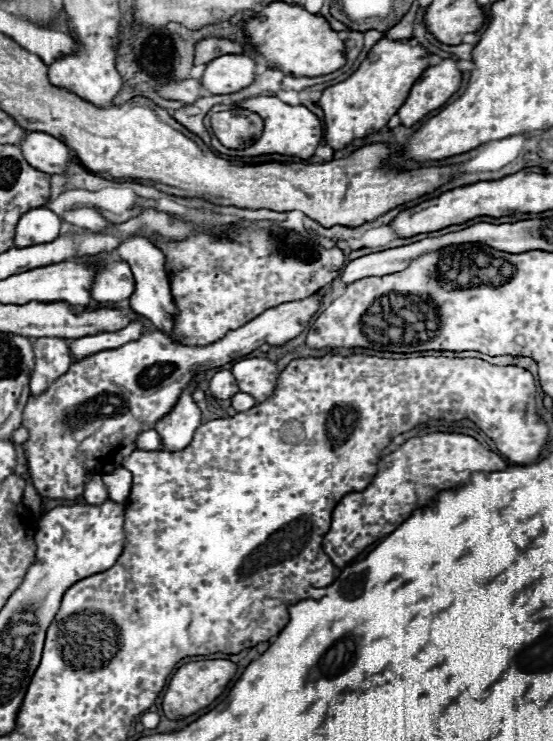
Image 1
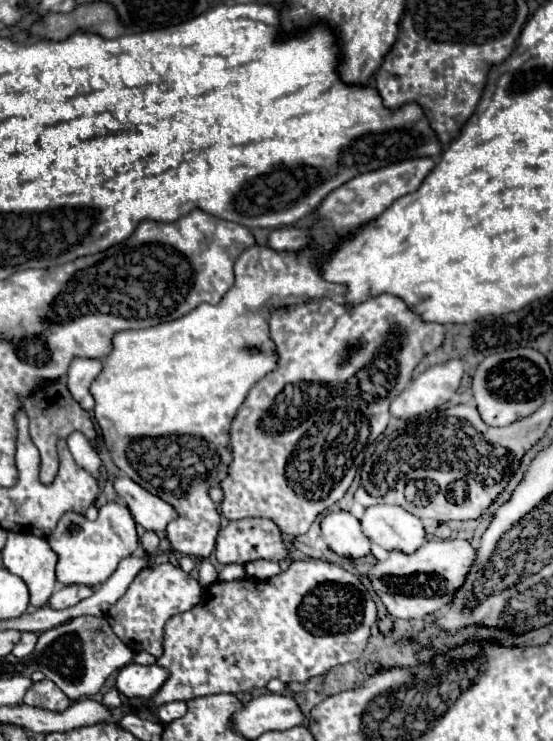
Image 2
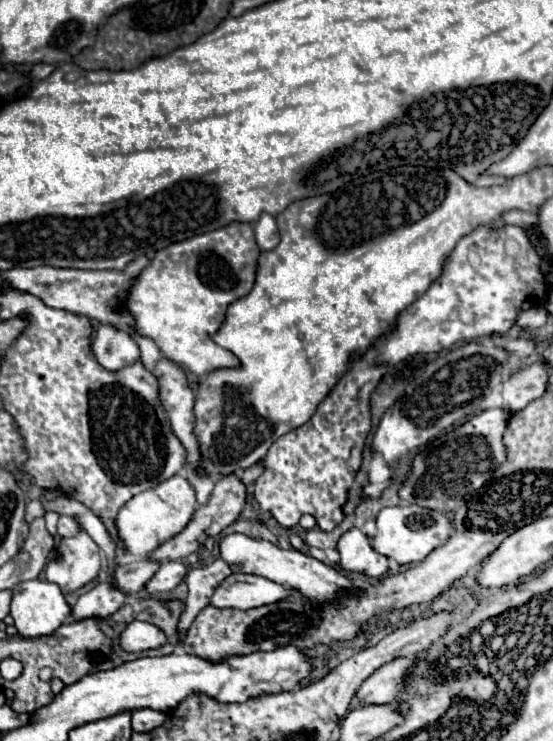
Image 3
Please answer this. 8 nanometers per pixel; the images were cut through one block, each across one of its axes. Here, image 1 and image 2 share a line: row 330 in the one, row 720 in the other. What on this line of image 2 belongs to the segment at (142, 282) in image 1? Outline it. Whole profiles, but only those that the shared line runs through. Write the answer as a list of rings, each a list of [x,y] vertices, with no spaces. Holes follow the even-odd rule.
[[[178,700],[178,702],[168,702],[164,706],[158,708],[158,718],[162,724],[170,724],[176,718],[182,718],[186,714],[186,702]]]

